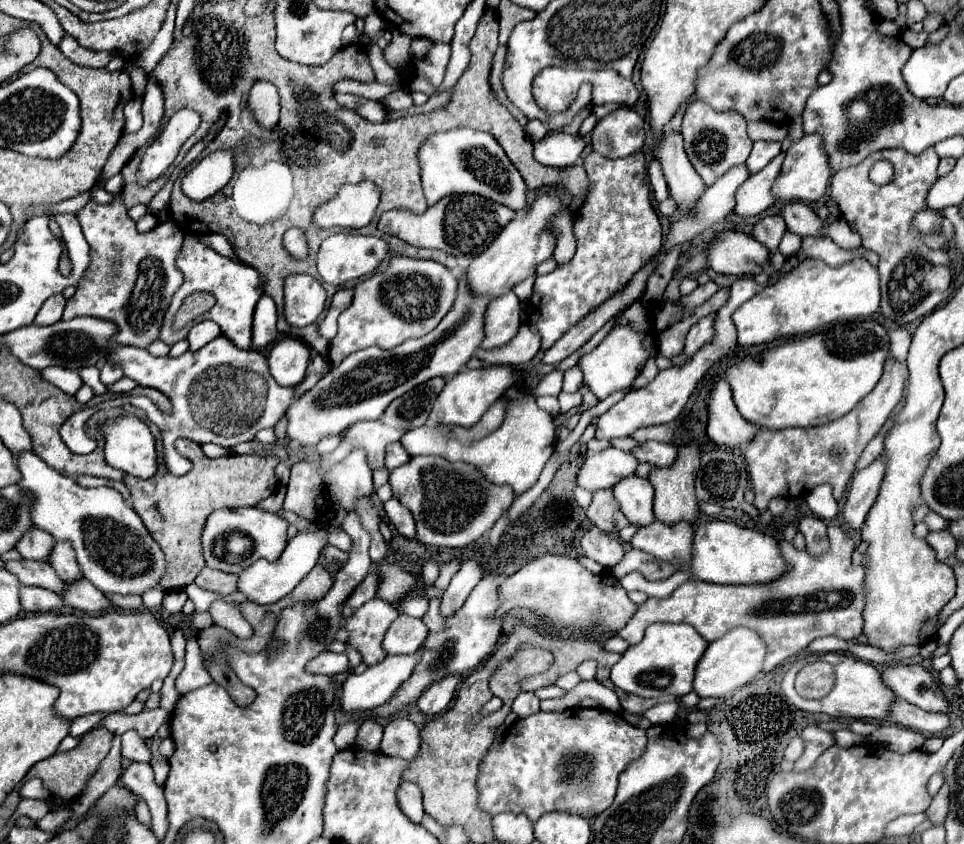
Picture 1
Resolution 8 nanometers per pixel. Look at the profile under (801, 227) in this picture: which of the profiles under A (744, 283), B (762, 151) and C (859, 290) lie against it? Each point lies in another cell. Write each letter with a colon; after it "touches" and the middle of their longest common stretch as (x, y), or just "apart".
A: apart
B: apart
C: apart

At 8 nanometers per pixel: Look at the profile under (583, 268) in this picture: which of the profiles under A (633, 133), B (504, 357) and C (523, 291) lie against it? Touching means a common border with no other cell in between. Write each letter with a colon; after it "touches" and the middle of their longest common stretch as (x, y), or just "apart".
A: touches (611, 158)
B: touches (537, 331)
C: touches (532, 292)

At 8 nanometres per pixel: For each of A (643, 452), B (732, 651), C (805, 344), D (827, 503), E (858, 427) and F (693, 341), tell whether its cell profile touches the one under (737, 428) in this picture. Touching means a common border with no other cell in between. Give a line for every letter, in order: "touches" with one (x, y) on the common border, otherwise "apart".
A: apart
B: apart
C: touches (735, 405)
D: apart
E: touches (749, 440)
F: apart

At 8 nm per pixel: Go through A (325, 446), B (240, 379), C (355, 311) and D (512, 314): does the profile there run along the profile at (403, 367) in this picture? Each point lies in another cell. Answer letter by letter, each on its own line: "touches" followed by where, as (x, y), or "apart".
A: touches (326, 437)
B: touches (288, 406)
C: touches (400, 343)
D: touches (484, 323)

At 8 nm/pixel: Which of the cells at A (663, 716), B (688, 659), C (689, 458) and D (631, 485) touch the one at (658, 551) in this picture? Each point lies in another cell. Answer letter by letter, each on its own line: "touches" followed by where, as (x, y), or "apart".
A: apart
B: apart
C: touches (673, 523)
D: touches (646, 525)

